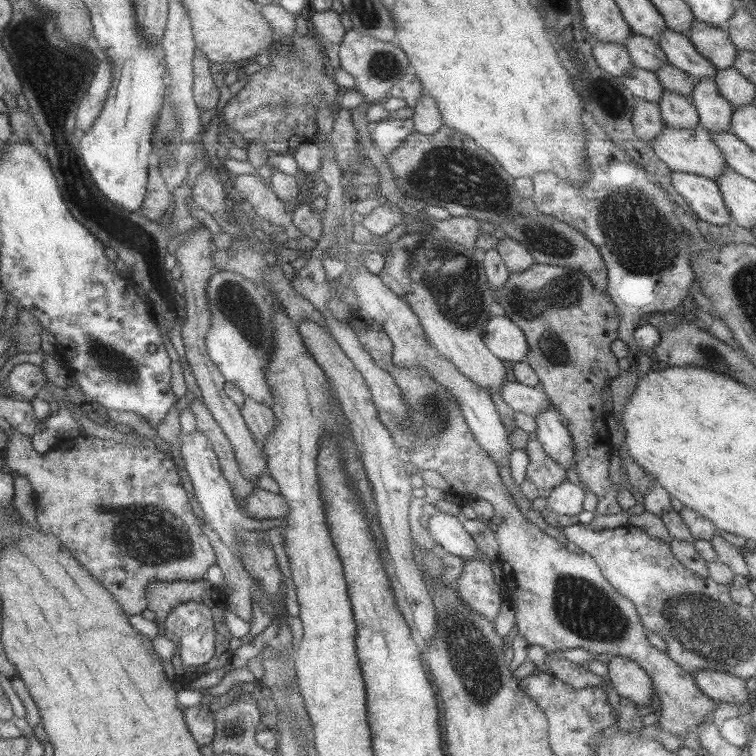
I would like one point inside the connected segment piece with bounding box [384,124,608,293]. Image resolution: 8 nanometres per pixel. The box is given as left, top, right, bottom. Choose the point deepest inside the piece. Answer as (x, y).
(445, 168)

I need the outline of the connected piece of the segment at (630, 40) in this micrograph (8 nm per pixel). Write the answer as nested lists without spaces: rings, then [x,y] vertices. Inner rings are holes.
[[[631,32],[623,45],[635,66],[655,71],[667,63],[666,56],[652,38]]]

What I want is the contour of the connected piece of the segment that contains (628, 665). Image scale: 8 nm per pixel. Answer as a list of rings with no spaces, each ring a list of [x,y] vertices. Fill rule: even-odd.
[[[621,655],[609,656],[605,663],[606,678],[623,701],[628,701],[636,707],[651,702],[652,684],[639,664]]]

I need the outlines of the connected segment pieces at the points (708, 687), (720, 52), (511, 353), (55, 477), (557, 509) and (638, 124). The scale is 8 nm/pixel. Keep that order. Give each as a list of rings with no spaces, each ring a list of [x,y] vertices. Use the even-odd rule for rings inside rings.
[[[696,670],[692,676],[699,690],[716,703],[732,702],[738,707],[740,704],[747,704],[749,700],[745,681],[732,674],[714,670]]]
[[[694,18],[687,37],[695,50],[715,68],[724,69],[732,66],[737,49],[724,28],[714,27],[708,22]]]
[[[493,316],[483,324],[483,345],[501,361],[523,362],[527,354],[524,334],[505,316]]]
[[[133,430],[126,435],[135,435],[139,440],[138,446],[131,446],[128,442],[113,442],[112,440],[103,440],[91,435],[75,438],[73,447],[73,437],[61,442],[61,450],[48,450],[42,454],[33,451],[31,447],[31,437],[21,434],[19,431],[12,431],[6,434],[6,447],[4,461],[9,470],[14,474],[19,474],[27,478],[34,492],[35,498],[35,516],[39,528],[43,532],[51,533],[59,539],[59,542],[70,552],[71,556],[89,571],[106,589],[114,596],[114,599],[120,604],[126,615],[140,614],[147,607],[146,604],[146,586],[150,582],[159,580],[183,579],[185,581],[195,581],[205,576],[207,568],[215,563],[215,554],[213,547],[209,544],[207,537],[202,533],[197,517],[190,511],[191,507],[188,501],[187,484],[184,476],[174,465],[167,454],[159,451],[148,437],[137,435]]]
[[[565,480],[551,490],[546,498],[546,506],[555,514],[575,516],[582,511],[584,489]]]
[[[640,100],[630,116],[634,133],[639,140],[650,142],[664,125],[657,103]]]

